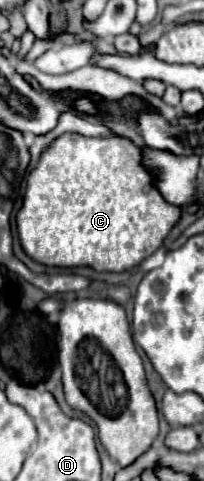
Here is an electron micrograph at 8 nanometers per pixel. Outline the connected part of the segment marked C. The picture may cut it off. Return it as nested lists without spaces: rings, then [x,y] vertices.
[[[62,134],[60,138],[56,138],[50,146],[46,146],[42,150],[42,156],[40,156],[38,164],[28,174],[24,202],[22,202],[22,208],[16,214],[16,230],[18,230],[18,238],[20,238],[20,244],[22,244],[24,252],[32,260],[36,260],[40,264],[46,264],[46,266],[62,266],[62,268],[90,266],[90,268],[94,268],[98,272],[122,272],[122,270],[132,270],[134,266],[138,266],[140,262],[144,262],[148,256],[152,256],[162,246],[162,242],[168,236],[170,228],[180,220],[180,214],[182,214],[182,210],[162,198],[162,194],[158,192],[158,188],[154,186],[154,178],[150,176],[150,172],[142,168],[142,164],[140,164],[140,148],[132,140],[120,138],[120,136],[86,138],[86,136],[80,136],[80,134]]]

